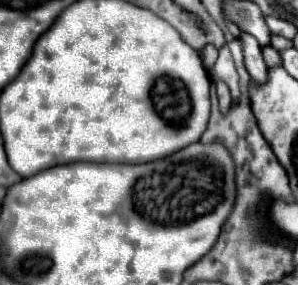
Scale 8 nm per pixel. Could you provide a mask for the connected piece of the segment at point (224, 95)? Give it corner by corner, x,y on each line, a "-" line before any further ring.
216,80
216,92
218,92
218,100
220,100
220,106
222,106
222,112
226,112
230,108
230,104
232,104
230,90
222,80

